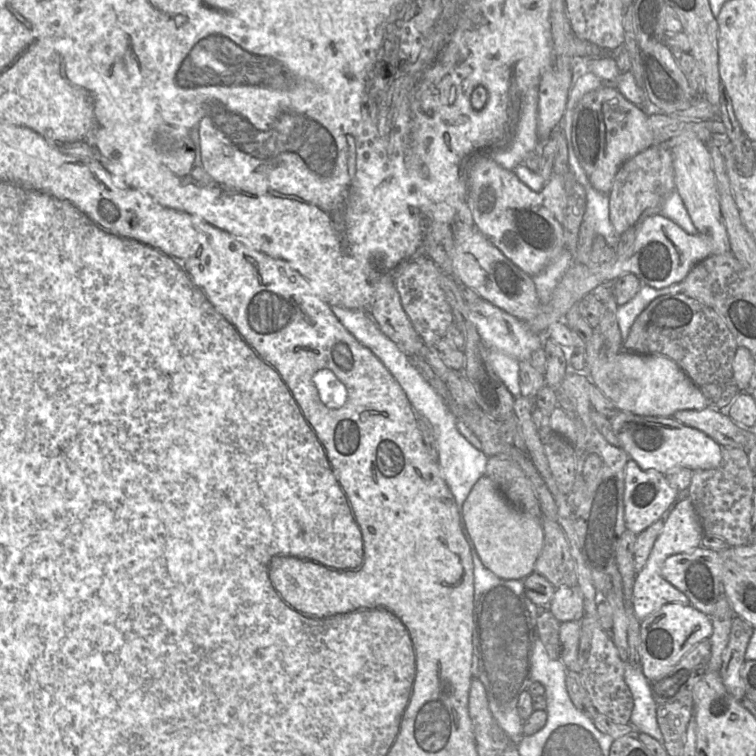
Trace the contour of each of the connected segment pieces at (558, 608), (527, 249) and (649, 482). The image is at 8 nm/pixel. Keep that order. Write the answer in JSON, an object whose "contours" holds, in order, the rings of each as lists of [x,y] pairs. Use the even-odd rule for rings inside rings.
{"contours":[[[[577,585],[557,587],[549,611],[561,622],[580,621],[584,616],[584,598],[580,588]]],[[[480,151],[477,161],[473,162],[467,172],[467,204],[471,209],[475,228],[515,265],[533,277],[566,247],[564,232],[566,192],[563,176],[552,174],[550,181],[542,191],[534,192],[518,178],[515,171],[503,168],[491,157],[482,157]]],[[[633,459],[625,468],[625,521],[627,529],[639,534],[671,509],[681,492],[670,485],[664,473],[647,470]]]]}

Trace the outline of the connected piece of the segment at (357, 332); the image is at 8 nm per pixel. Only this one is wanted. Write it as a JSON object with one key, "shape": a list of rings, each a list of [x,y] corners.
{"shape":[[[331,307],[342,325],[364,346],[368,347],[398,381],[413,409],[432,426],[438,448],[438,462],[460,510],[471,489],[485,475],[488,457],[475,448],[458,430],[457,417],[446,400],[428,383],[413,361],[378,327],[367,310]]]}

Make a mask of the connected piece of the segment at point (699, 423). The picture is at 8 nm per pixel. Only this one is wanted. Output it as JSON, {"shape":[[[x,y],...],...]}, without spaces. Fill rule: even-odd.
{"shape":[[[707,406],[703,409],[683,409],[673,417],[681,423],[696,428],[722,447],[737,447],[747,452],[750,446],[750,430],[736,422],[721,410]]]}

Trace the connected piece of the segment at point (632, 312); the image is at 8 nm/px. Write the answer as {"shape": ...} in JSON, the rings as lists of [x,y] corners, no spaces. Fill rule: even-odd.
{"shape":[[[684,280],[660,289],[642,285],[636,296],[628,303],[619,306],[617,310],[617,321],[622,339],[624,341],[627,339],[634,321],[652,300],[666,294],[682,293],[683,289]]]}

